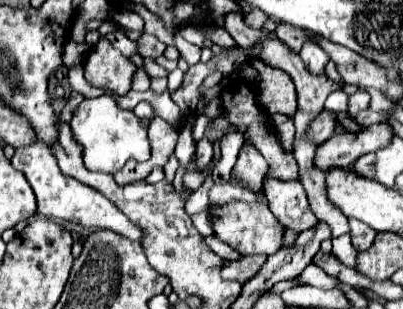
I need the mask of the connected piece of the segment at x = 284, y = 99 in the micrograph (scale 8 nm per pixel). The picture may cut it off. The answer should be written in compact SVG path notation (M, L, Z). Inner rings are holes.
M251 61L253 67L261 73L261 83L257 87L257 103L267 115L273 113L283 113L293 117L297 111L297 93L293 87L291 77L287 77L279 69L271 69L269 65L265 67L263 63Z

